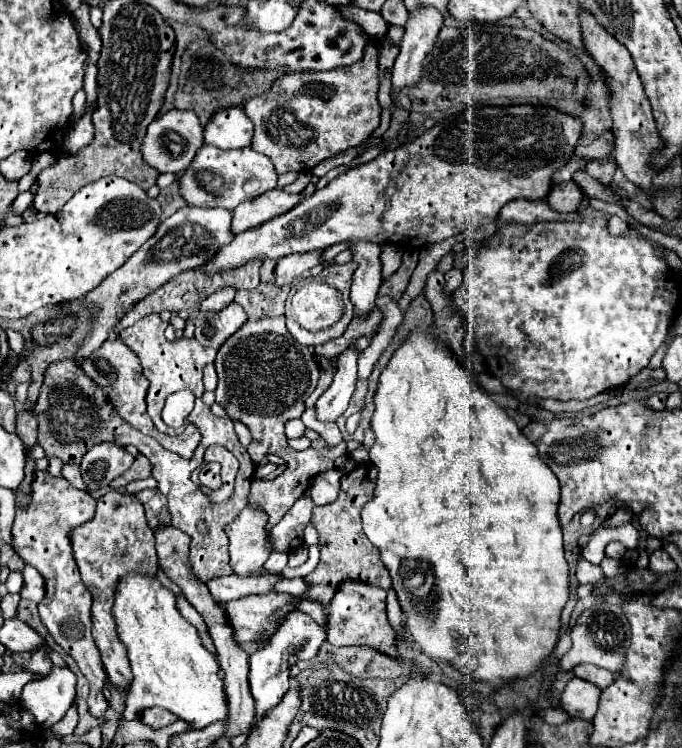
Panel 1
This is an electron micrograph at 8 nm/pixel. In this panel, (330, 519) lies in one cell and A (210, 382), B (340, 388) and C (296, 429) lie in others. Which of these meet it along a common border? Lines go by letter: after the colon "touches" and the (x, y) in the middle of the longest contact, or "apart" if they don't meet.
A: apart
B: apart
C: apart

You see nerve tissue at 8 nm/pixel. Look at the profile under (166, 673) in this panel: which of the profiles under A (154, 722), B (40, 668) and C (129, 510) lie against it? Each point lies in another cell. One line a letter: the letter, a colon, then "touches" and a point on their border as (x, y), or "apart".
A: touches (162, 708)
B: apart
C: touches (116, 625)

